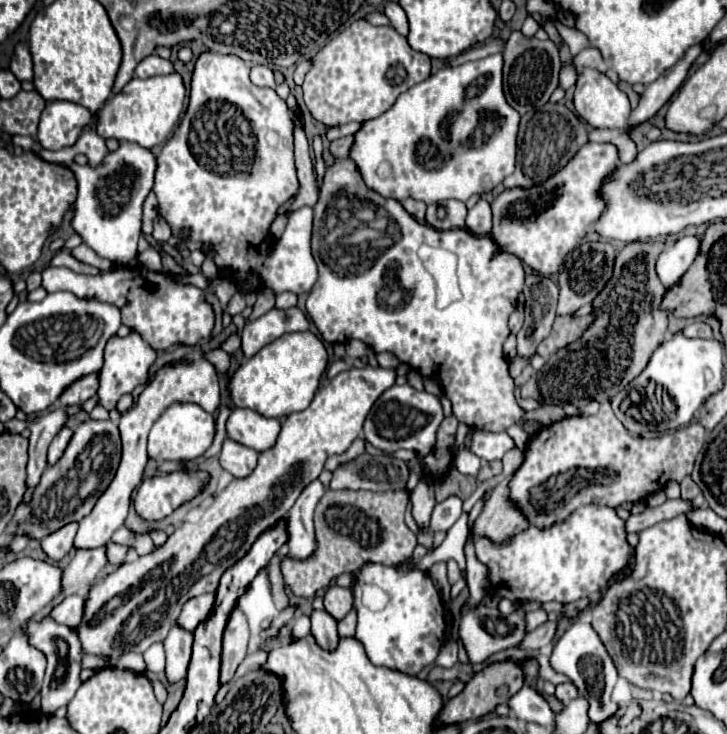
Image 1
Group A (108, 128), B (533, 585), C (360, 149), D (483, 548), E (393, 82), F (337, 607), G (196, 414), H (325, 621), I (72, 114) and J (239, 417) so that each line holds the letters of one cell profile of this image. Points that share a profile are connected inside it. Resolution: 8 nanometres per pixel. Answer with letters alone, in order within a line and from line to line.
A
B D
C
E
F
G
H
I
J

